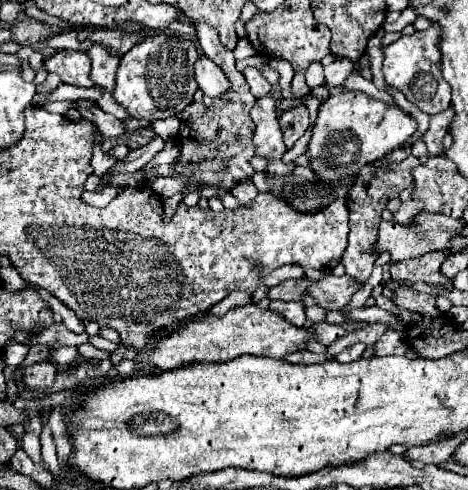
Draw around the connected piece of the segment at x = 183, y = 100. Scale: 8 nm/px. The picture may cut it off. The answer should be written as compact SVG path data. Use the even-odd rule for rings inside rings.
M151 34L141 44L133 46L119 62L117 84L113 98L121 104L129 116L139 120L161 120L177 116L193 102L197 82L193 76L193 64L199 58L199 52L191 40L169 36L169 34Z

